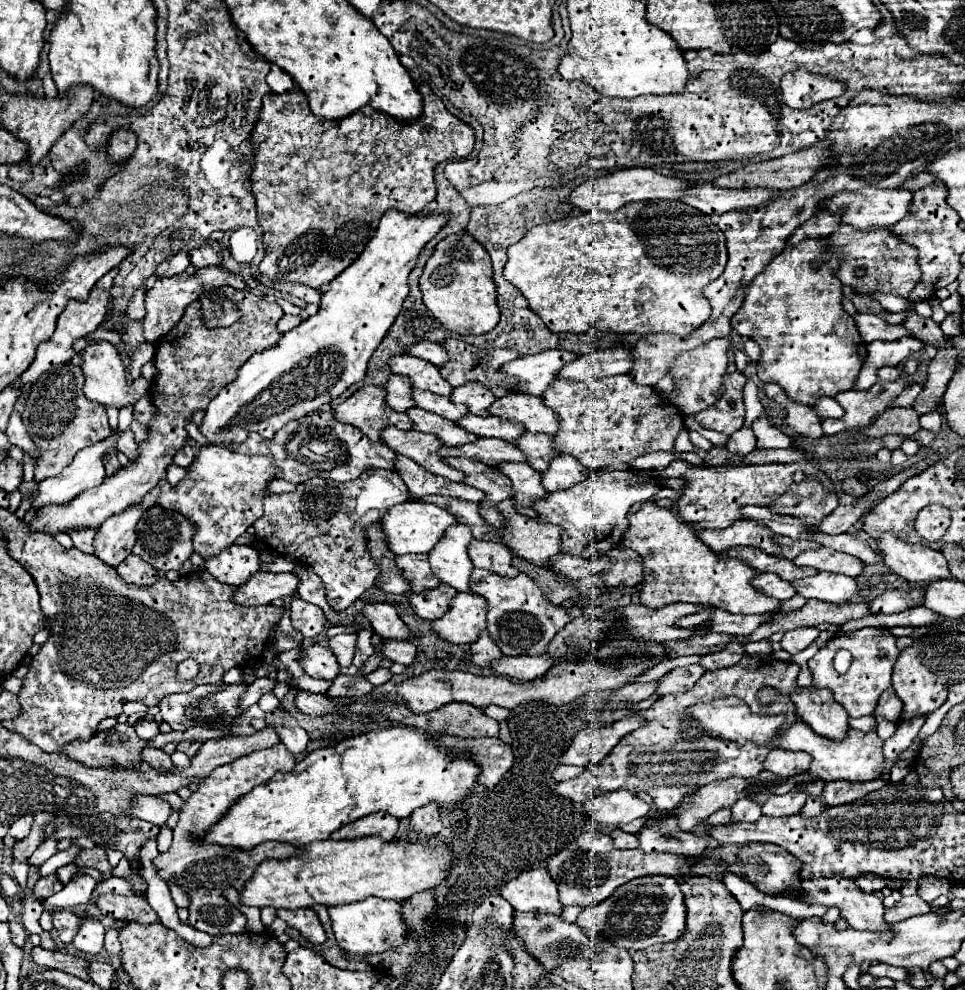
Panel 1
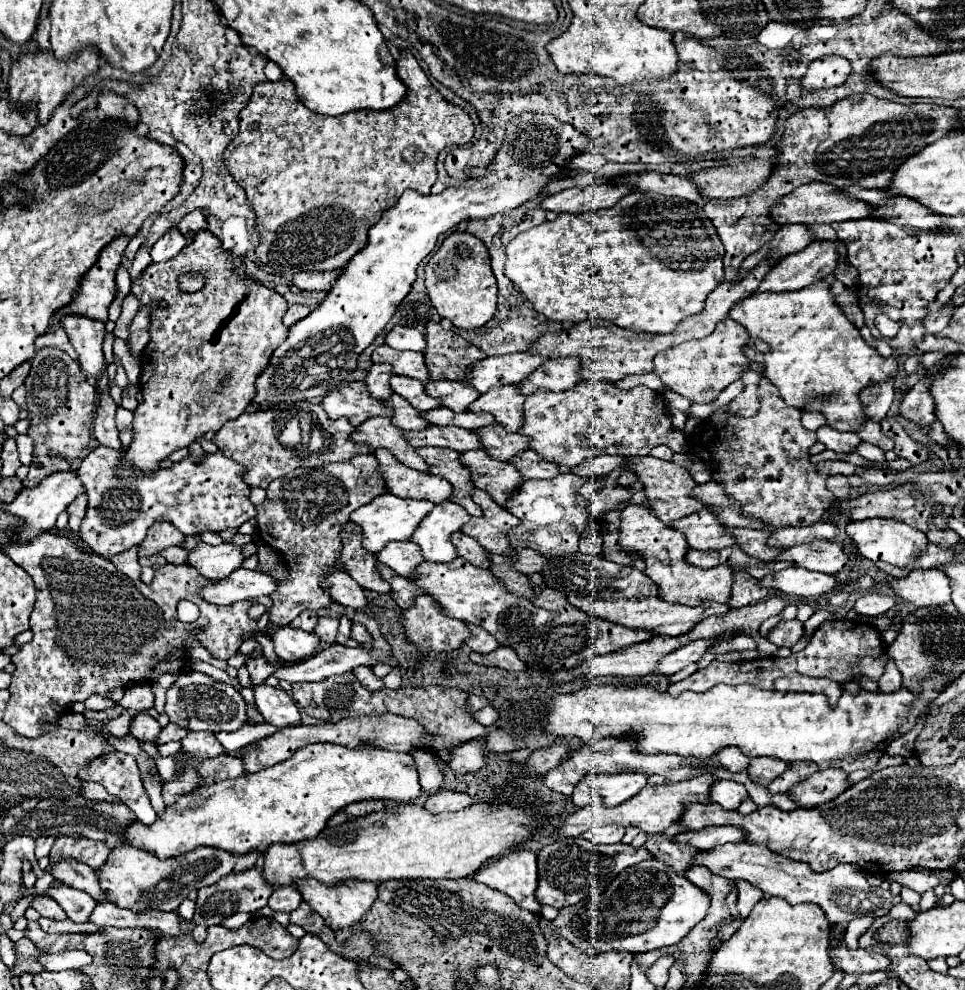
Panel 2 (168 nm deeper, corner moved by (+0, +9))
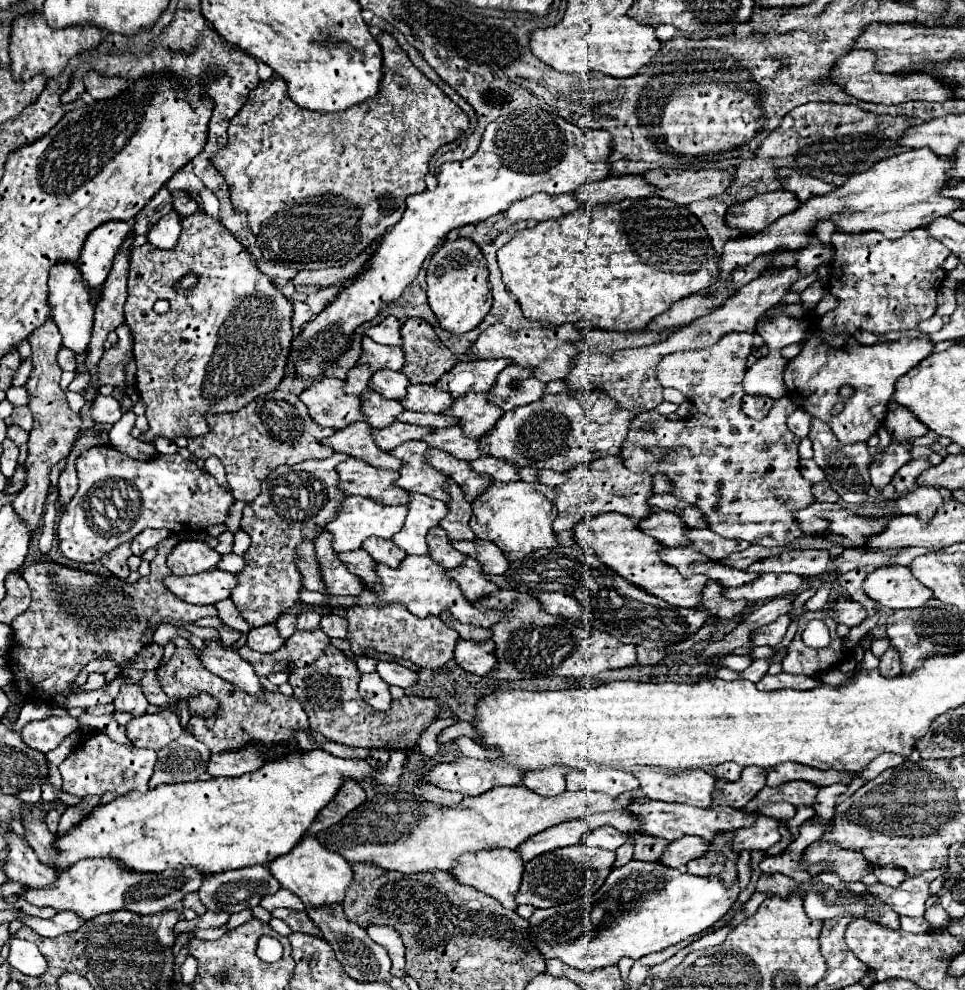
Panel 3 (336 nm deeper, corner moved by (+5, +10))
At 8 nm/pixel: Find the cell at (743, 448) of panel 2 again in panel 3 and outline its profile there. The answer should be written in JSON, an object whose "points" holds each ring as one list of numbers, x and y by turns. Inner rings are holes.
{"points":[[726,333,720,337,716,345,704,349,688,349,678,351,662,357,656,367,656,377,662,387,674,387,682,391,688,401,694,403,696,413,688,419,670,421,656,411,646,411,634,417,628,439,624,441,624,451,620,457,624,465,634,471,650,471,650,473,664,473,672,483,676,497,696,505,710,523,710,529,726,539,746,539,748,543,756,543,762,547,778,547,792,543,802,535,800,523,796,521,794,513,812,505,816,499,812,495,812,483,806,481,800,471,800,455,798,443,800,437,794,435,786,419,796,409,796,405,788,397,780,397,774,401,772,409,764,419,752,419,742,413,740,399,746,394,742,381,746,371,746,360,754,345,752,333],[732,353,732,355,726,355],[644,425,652,425,650,431,642,429]]}

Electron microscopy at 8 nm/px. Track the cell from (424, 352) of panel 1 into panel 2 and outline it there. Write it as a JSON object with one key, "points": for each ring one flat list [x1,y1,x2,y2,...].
{"points":[[395,326,385,336,385,342,397,350,417,350,417,352,425,350,425,336,409,326]]}

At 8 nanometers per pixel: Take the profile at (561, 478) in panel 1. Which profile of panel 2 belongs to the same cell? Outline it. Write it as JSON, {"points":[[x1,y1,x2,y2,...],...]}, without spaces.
{"points":[[525,450,525,452,517,454,517,458,511,458,509,464,513,464,525,478,553,478,559,474,557,464,543,462,537,456,537,452,533,454,533,450]]}

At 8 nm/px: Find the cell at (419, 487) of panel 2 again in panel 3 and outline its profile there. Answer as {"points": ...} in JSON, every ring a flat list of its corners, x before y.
{"points":[[350,457,338,465,340,487,346,495,364,495,382,505,406,505,410,493,396,487,398,471,378,469,366,461]]}

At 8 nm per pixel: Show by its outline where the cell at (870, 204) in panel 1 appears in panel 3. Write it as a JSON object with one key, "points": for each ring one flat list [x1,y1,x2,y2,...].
{"points":[[772,191,760,197,742,201,728,209,728,225,740,231,762,231,772,225,778,217,788,215,800,207,800,201,790,191]]}

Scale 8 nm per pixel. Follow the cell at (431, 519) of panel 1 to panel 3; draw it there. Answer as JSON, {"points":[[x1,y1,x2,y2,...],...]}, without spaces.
{"points":[[346,497,344,505,340,507,338,517,326,525,326,531,334,537,334,549,342,551,356,551,362,549,364,539,368,537,382,537,392,539,404,525,404,517,408,515,408,505,382,505,368,497]]}

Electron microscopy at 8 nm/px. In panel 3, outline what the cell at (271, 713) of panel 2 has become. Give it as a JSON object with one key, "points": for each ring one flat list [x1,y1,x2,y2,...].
{"points":[[206,641,206,651,202,653,202,663,208,671,212,671,214,675,222,677,228,683,232,681,232,685,240,687,248,695,252,695,256,699,264,697,266,691,260,683,258,675,254,673,252,665,248,665,248,661,244,661,230,647,224,647,222,643,216,643,216,641]]}

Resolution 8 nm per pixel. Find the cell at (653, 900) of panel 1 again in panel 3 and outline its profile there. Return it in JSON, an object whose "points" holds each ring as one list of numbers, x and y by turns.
{"points":[[632,859,626,865,612,869,604,885,592,897,582,897,580,901,534,911,534,915,530,917,530,941,546,959,558,957,566,965,584,971,614,965,620,961,620,957,640,959,648,953,656,953,670,945,676,945,704,931,706,927,712,927,736,901,738,891,740,889,736,883,732,889,726,889,716,877,696,877,690,873,680,873,658,861,648,863]]}

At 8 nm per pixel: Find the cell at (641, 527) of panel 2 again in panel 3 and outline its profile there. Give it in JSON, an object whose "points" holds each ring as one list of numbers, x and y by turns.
{"points":[[602,513,588,521,582,521,574,529,574,537,580,547,590,549,594,555,600,557,604,565,620,573,624,579,628,579,634,585,640,585,644,591,664,599,666,603,674,607,696,607,702,601,702,591,708,583,708,577,704,575,692,575,684,579,678,569,664,563,658,555,664,549,660,541,654,537,648,537,640,527,638,521,632,517,626,517,622,513]]}

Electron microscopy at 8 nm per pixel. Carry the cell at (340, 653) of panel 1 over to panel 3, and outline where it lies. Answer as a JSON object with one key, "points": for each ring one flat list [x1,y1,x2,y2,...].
{"points":[[318,611,300,613,298,615,298,629,300,631,316,631,316,629,320,629,320,621,322,621,322,615]]}

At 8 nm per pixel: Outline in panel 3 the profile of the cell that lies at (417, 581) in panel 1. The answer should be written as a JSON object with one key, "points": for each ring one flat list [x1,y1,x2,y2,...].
{"points":[[370,537,368,541,364,541,364,549,374,557,376,563,382,563,382,565,388,565,388,567,398,567,400,561,404,561,406,553,404,549,400,549,398,545,394,545,392,541,388,539,376,539,376,537]]}

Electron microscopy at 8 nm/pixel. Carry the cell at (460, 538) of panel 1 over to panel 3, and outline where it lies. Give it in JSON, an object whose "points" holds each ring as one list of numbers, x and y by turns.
{"points":[[412,493,412,501,408,503,408,517,400,533,392,539,400,549,404,549,408,555,426,555,428,553,428,541,426,535,432,527,440,525,440,521,448,515,448,505,432,499,428,495]]}

